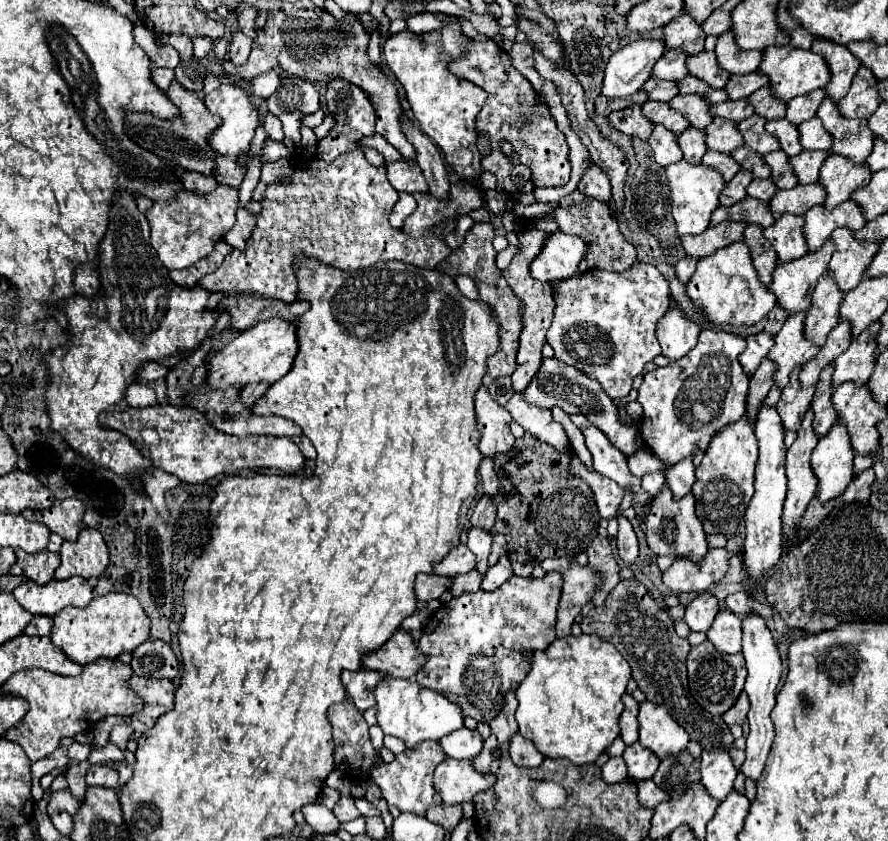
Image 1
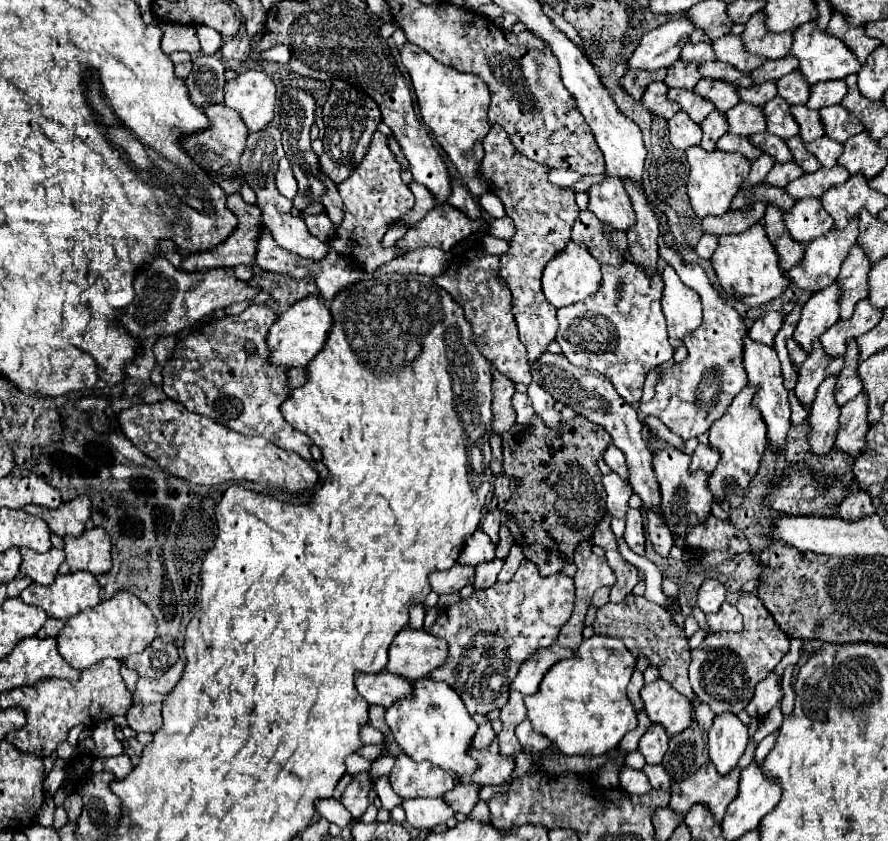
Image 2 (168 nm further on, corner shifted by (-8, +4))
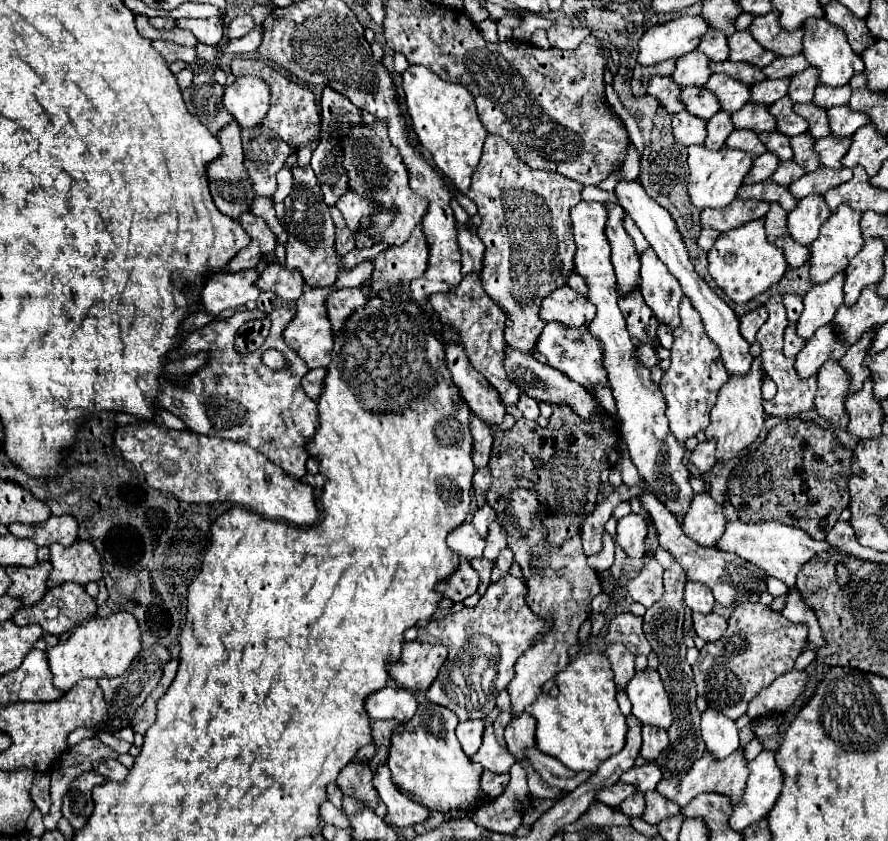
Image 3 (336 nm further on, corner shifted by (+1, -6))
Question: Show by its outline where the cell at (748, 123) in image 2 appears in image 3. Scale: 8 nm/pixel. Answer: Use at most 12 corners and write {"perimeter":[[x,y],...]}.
{"perimeter":[[753,102],[737,110],[735,130],[757,134],[773,130],[767,106]]}

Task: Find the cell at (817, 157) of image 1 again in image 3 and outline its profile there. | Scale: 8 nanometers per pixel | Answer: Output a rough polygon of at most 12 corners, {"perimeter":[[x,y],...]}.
{"perimeter":[[833,136],[813,144],[819,162],[831,170],[843,168],[851,138],[845,142]]}

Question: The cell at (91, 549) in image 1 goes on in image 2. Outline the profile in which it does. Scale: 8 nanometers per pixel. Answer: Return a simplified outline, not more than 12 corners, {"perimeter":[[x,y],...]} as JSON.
{"perimeter":[[104,528],[66,536],[68,570],[96,576],[112,568]]}

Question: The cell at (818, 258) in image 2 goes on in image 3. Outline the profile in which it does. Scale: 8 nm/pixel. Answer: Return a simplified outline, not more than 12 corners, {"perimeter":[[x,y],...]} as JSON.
{"perimeter":[[843,204],[811,244],[811,284],[861,250],[861,214]]}

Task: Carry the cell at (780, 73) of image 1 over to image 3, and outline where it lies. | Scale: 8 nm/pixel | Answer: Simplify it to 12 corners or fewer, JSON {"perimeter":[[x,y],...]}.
{"perimeter":[[825,18],[803,24],[803,50],[821,86],[863,72],[841,30]]}

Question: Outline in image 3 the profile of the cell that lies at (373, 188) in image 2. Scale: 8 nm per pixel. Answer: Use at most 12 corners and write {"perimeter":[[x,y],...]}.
{"perimeter":[[349,190],[335,202],[347,228],[359,228],[363,216],[381,208],[379,202]]}

